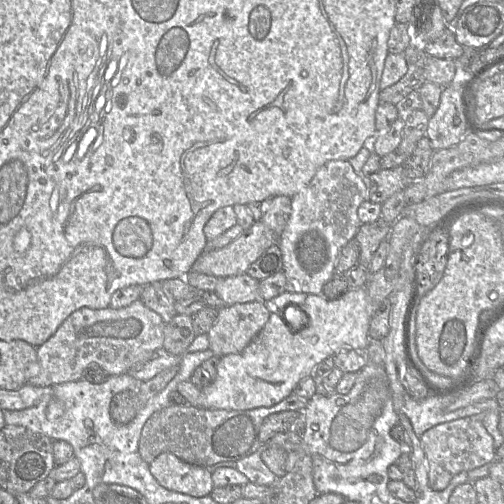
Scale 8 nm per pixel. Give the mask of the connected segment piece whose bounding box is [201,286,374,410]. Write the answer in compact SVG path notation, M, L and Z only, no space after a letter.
M365 286L350 289L335 300L326 299L323 294L307 294L301 312L305 325L293 330L284 317L270 313L269 320L253 340L239 353L219 358L216 378L201 389L203 408L225 410L249 410L258 407L271 407L278 404L293 391L296 384L308 377L312 369L327 357L333 357L343 346L353 349L366 349L370 343L369 325L374 314Z

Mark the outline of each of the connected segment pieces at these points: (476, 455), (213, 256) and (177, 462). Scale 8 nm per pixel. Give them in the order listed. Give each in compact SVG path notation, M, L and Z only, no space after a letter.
M474 416L437 424L426 430L420 441L427 459L429 486L436 491L445 489L456 474L491 463L497 458L493 437Z
M261 220L254 221L228 245L214 250L205 249L191 270L218 278L244 274L268 247L277 242L278 236L271 229Z
M171 452L159 454L149 463L149 470L160 485L175 492L203 497L214 489L207 467L188 464Z

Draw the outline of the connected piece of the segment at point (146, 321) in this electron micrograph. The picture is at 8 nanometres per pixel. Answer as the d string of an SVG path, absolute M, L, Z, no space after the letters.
M138 299L130 305L119 309L110 306L102 309L83 307L70 314L58 327L56 332L42 345L37 347L37 357L41 366L38 375L32 377L27 384L47 387L82 378L86 367L97 363L110 375L121 375L144 355L163 348L165 322L162 317Z

